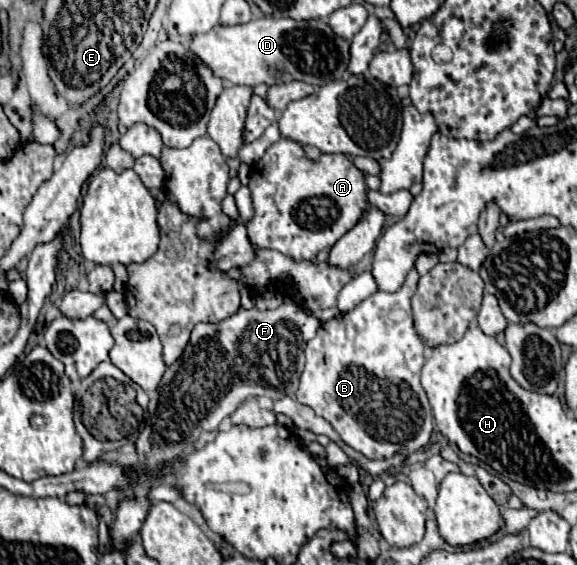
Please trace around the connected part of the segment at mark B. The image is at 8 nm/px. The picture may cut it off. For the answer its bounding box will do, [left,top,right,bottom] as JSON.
[295,269,433,459]

